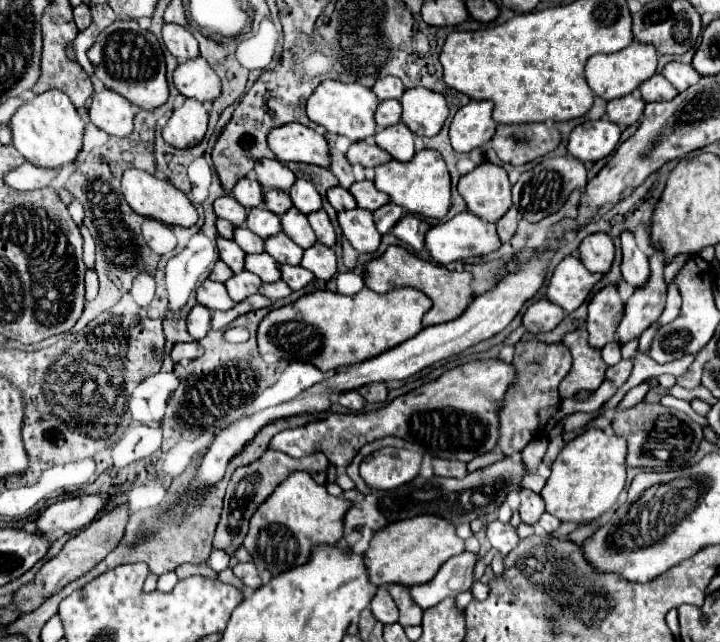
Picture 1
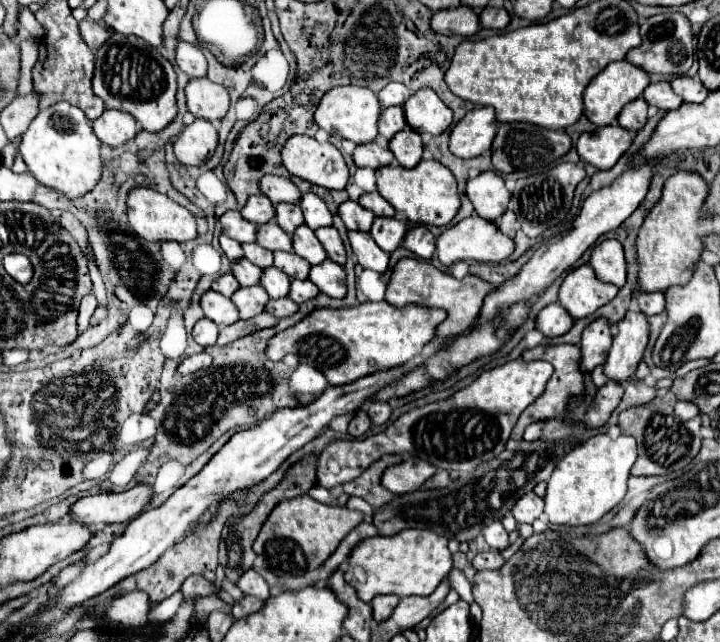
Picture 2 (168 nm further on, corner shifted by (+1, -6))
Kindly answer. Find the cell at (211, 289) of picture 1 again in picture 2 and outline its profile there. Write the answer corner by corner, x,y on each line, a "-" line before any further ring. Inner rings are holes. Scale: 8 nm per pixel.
213,290
203,294
201,308
203,308
205,316
219,326
229,326
229,324
239,320
239,310
233,306
233,302
229,298
225,298
223,294
217,294

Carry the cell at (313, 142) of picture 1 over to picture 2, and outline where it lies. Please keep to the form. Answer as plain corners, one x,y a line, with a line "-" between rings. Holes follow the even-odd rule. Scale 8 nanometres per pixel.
291,136
281,156
291,176
299,176
327,190
345,190
347,186
349,168
341,152
329,142
319,144
311,136

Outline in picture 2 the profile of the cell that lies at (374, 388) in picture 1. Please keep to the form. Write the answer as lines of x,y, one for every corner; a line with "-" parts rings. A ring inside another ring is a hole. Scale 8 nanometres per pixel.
375,400
375,402
371,402
371,404
367,406
367,414
369,414
369,418
373,420
373,424
381,426
381,424
385,424
385,422
391,418
391,406
389,406
387,402

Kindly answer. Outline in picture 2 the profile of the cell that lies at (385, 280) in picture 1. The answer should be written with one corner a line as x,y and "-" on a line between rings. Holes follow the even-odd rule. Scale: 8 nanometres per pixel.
403,258
393,270
391,282
385,292
385,300
393,306
427,306
427,308
443,308
447,310
447,320
436,328
437,336
441,338
453,338
459,334
467,334
471,326
475,326
475,318
479,318
479,310
483,306
483,298
495,290
489,282
485,282
479,276
467,274
463,280
457,280
449,272
441,272
435,266
427,262
419,262
415,258

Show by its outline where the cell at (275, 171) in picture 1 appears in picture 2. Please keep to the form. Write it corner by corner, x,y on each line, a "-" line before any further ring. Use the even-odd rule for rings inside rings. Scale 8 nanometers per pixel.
263,176
261,178
261,192
273,202
273,204
281,204
281,202
289,202
289,204
297,204
301,198
299,188
283,176

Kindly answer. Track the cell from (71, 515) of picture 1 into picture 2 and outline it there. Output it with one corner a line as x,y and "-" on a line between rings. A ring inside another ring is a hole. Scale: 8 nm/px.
137,484
125,492
85,496
71,508
71,520
87,524
89,528
101,528
103,524
133,520
149,504
153,490
149,484

